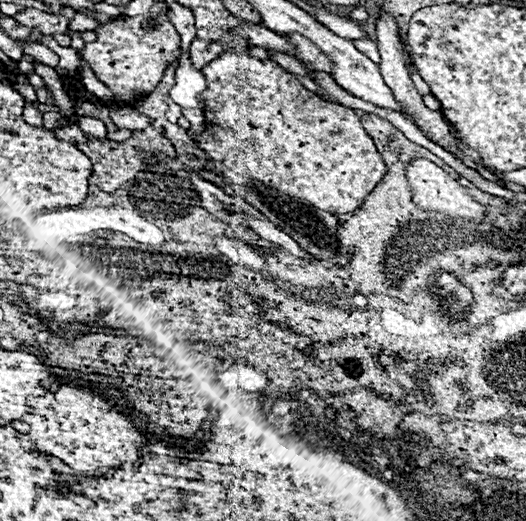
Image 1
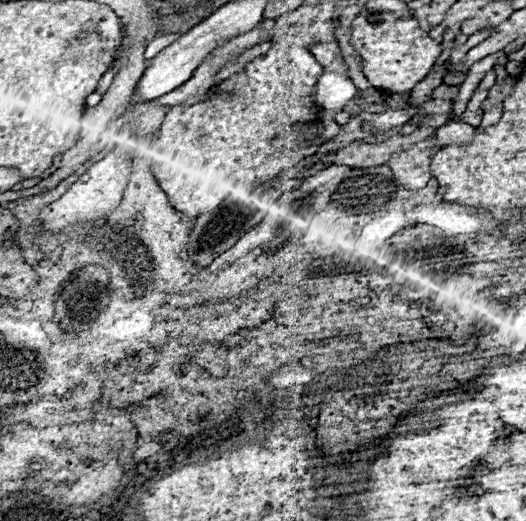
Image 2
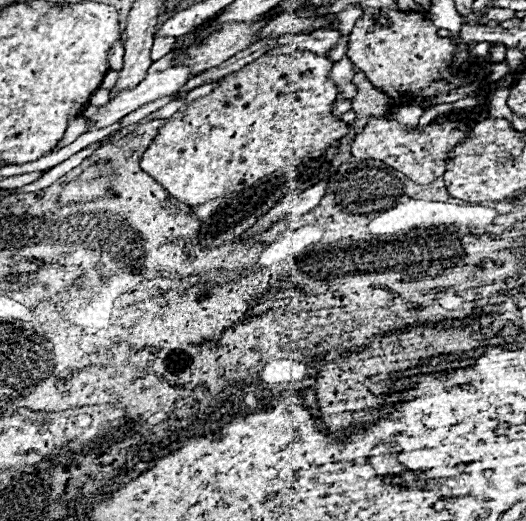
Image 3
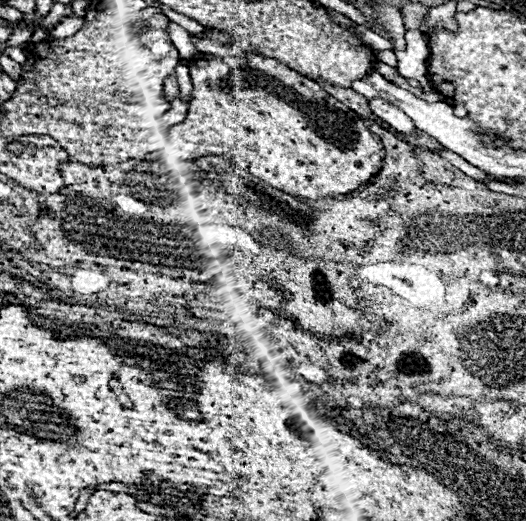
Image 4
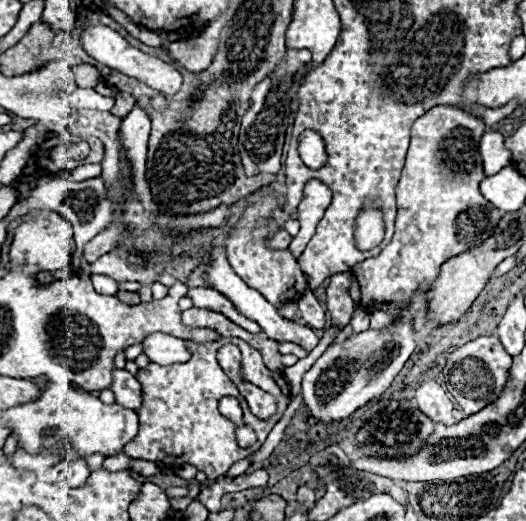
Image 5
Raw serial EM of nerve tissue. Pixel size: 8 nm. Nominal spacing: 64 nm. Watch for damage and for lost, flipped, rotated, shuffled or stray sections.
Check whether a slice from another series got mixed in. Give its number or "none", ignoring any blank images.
5

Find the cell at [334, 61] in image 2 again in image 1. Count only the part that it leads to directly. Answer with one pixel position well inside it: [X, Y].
[200, 53]

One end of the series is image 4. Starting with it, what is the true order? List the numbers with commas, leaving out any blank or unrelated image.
4, 3, 1, 2

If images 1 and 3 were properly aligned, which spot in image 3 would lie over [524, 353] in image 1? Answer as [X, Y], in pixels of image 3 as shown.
[5, 350]

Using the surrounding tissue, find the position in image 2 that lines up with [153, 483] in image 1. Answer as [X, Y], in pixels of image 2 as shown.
[372, 488]

